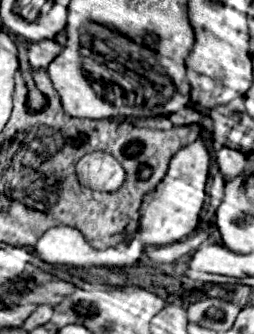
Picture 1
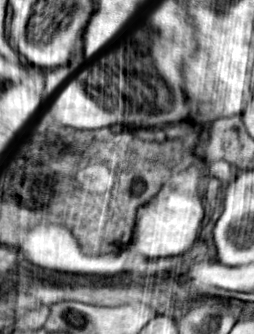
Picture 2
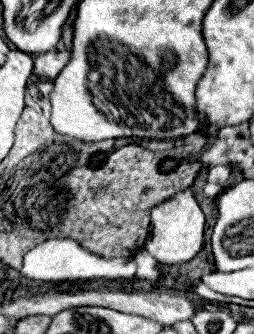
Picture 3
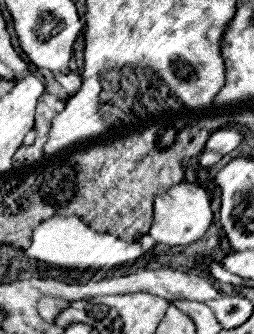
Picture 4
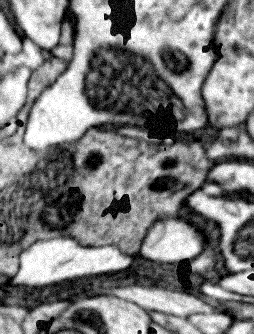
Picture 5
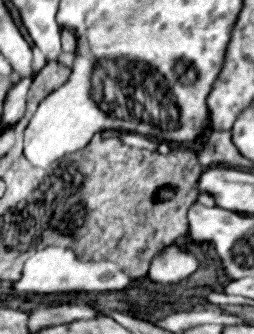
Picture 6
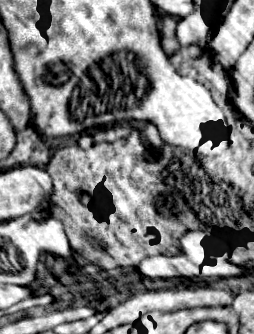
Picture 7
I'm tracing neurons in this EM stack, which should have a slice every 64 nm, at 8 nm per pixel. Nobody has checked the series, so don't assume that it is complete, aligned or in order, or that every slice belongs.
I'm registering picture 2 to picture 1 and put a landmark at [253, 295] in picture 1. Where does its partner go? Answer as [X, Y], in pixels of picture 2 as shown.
[246, 311]

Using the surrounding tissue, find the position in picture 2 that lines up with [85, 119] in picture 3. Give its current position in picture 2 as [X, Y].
[78, 109]

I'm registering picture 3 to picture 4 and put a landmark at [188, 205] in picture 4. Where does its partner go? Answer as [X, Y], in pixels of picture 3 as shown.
[184, 225]

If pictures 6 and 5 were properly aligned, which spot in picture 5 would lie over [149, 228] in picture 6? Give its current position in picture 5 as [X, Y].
[145, 215]

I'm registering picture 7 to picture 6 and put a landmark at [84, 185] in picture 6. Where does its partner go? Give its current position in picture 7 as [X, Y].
[163, 178]

